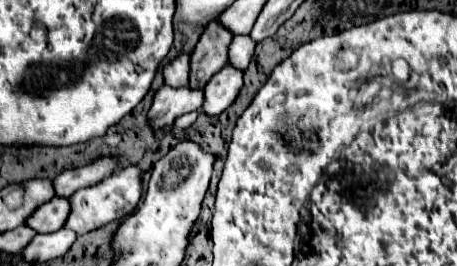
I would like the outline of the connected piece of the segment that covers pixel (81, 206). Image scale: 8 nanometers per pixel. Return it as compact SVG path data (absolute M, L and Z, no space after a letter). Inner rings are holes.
M139 167L121 169L121 171L113 173L111 177L91 185L91 187L75 191L75 195L69 197L71 215L67 217L65 227L75 231L77 235L99 229L101 225L107 225L107 223L111 223L115 219L123 219L125 215L129 215L137 207L139 197L141 197L141 169Z

